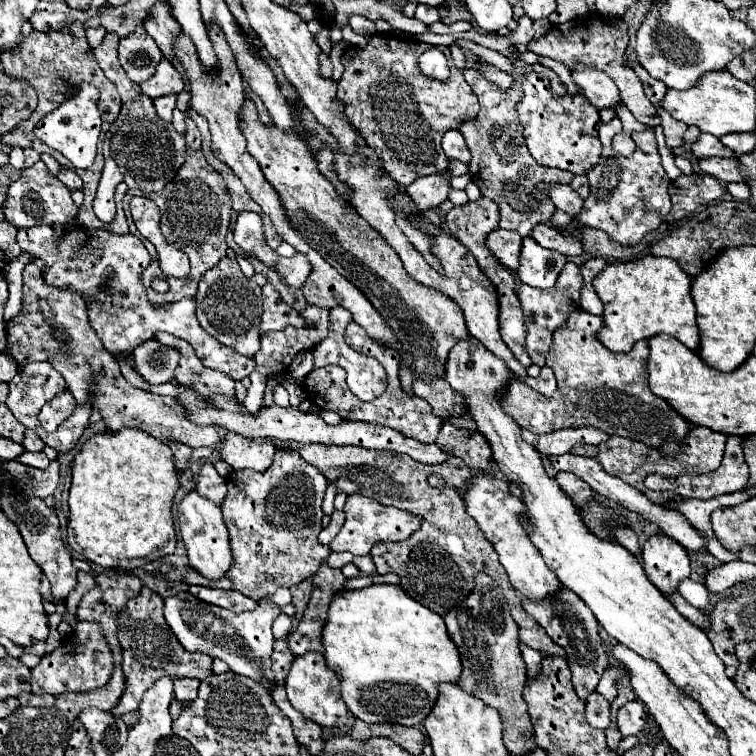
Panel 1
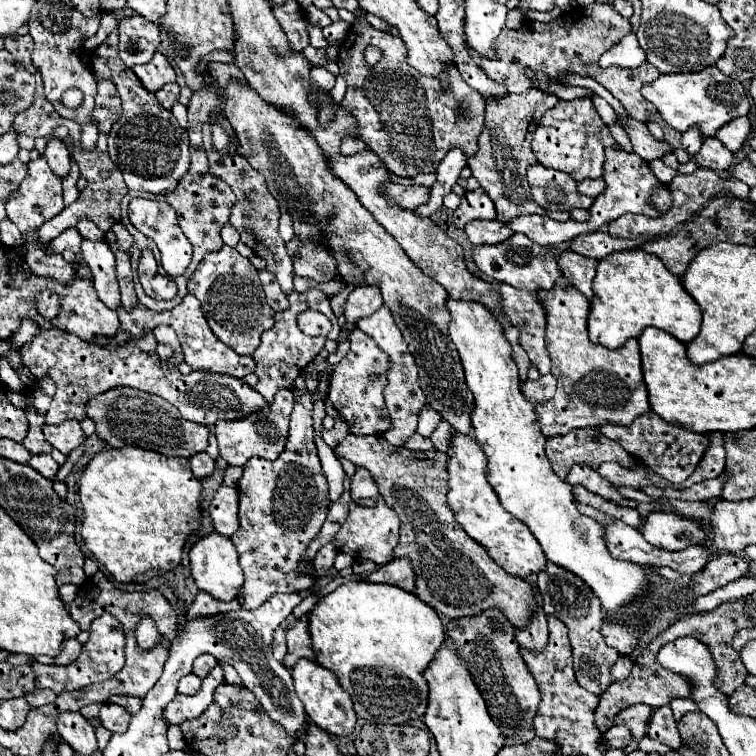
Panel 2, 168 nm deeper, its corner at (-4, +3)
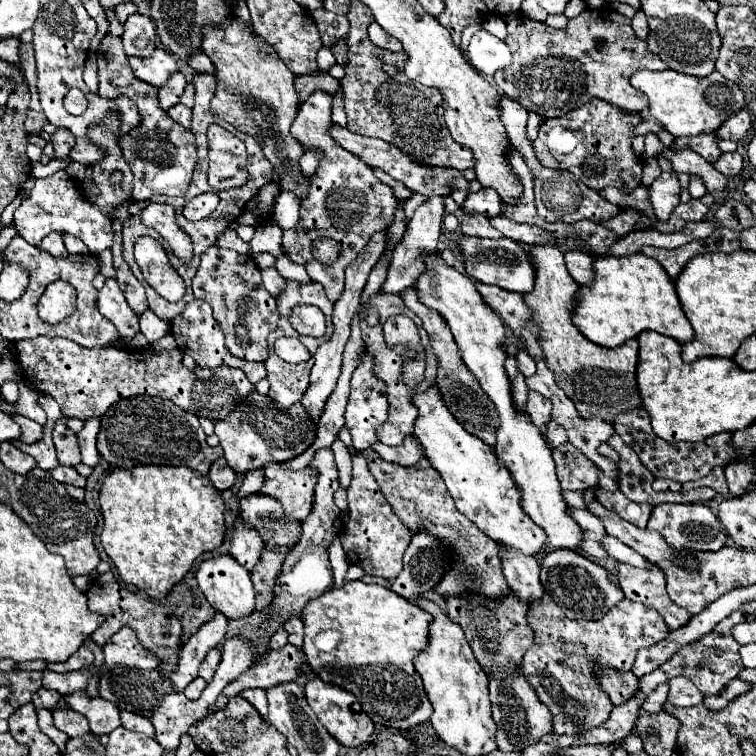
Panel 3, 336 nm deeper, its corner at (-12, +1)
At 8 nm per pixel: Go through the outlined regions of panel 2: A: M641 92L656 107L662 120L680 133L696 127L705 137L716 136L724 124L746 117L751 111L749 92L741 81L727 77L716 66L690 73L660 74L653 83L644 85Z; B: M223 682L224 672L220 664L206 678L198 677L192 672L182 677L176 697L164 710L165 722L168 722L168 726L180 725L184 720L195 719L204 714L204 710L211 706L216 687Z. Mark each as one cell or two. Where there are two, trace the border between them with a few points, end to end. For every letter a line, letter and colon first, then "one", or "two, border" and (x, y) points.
A: one
B: two, border (202, 678), (199, 688), (194, 694), (177, 693)

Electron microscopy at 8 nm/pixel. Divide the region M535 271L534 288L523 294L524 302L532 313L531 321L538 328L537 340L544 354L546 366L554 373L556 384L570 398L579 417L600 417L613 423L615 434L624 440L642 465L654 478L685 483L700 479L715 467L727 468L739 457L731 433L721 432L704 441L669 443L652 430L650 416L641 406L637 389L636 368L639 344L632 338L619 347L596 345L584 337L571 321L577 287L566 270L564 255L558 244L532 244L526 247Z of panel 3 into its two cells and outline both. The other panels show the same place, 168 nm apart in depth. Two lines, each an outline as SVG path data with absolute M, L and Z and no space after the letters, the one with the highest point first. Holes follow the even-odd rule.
M532 244L526 247L535 271L534 288L523 294L532 313L531 321L538 328L537 340L546 366L554 373L556 384L570 398L579 417L600 417L613 423L616 416L641 406L637 389L636 368L639 344L632 338L619 347L596 345L584 337L571 321L577 287L566 270L564 255L558 244Z
M642 406L620 413L613 425L615 434L635 451L642 465L653 473L654 478L670 479L679 483L695 481L708 475L715 467L727 468L727 465L739 457L731 433L727 432L716 433L699 442L669 443L660 439L652 430L650 416Z

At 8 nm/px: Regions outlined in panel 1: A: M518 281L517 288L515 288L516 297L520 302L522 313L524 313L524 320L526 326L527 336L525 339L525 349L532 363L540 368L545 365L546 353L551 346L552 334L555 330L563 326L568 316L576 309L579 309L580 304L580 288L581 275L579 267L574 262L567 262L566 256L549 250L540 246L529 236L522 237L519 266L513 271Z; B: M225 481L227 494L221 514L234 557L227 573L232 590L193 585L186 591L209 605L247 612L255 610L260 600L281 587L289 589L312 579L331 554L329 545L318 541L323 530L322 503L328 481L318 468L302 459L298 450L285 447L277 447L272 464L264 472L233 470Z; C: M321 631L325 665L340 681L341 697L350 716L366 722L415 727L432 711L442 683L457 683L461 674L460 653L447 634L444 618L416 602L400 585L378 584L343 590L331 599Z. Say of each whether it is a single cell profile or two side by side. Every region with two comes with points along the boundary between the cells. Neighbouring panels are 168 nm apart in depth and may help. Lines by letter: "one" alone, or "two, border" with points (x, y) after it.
A: two, border (567, 262), (550, 287), (540, 288), (518, 282)
B: two, border (232, 590), (239, 591), (257, 604)
C: one

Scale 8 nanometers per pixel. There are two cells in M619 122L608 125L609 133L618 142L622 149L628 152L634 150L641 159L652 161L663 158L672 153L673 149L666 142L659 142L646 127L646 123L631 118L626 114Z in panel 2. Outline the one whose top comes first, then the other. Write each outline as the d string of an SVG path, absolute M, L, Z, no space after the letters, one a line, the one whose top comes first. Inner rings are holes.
M628 114L618 120L631 141L632 149L641 159L650 162L673 152L668 143L656 140L643 121L631 118Z
M619 122L612 123L611 125L608 125L607 127L609 129L610 135L612 135L614 139L616 139L619 146L622 146L622 149L625 149L628 152L633 150L631 141L628 135L626 134L626 131L624 131L624 128L621 127L621 124Z

